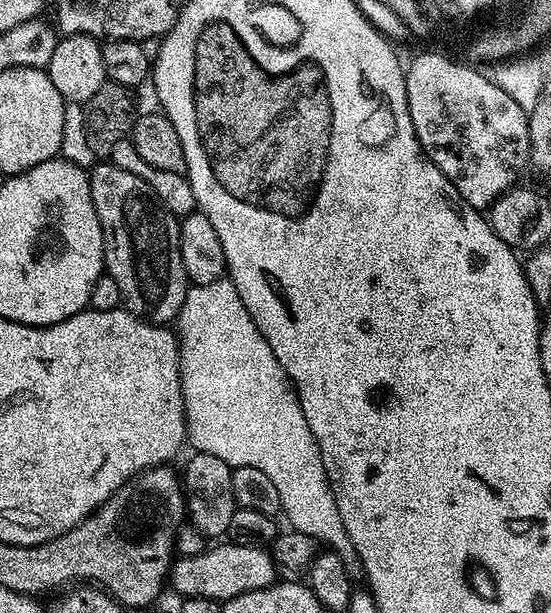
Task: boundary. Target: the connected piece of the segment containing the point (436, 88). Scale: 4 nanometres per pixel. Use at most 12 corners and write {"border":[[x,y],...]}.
{"border":[[441,52],[404,69],[427,158],[487,210],[529,160],[529,117]]}

